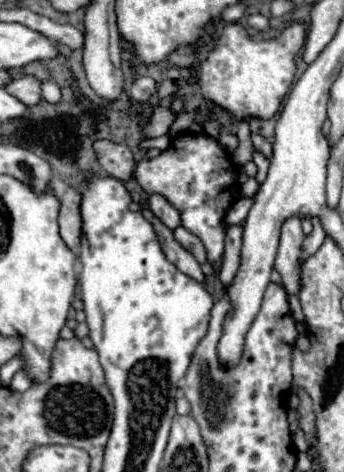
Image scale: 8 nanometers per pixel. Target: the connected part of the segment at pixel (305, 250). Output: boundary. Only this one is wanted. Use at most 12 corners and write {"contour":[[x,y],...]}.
{"contour":[[313,218],[313,232],[303,242],[299,262],[319,250],[325,240],[319,220]]}

